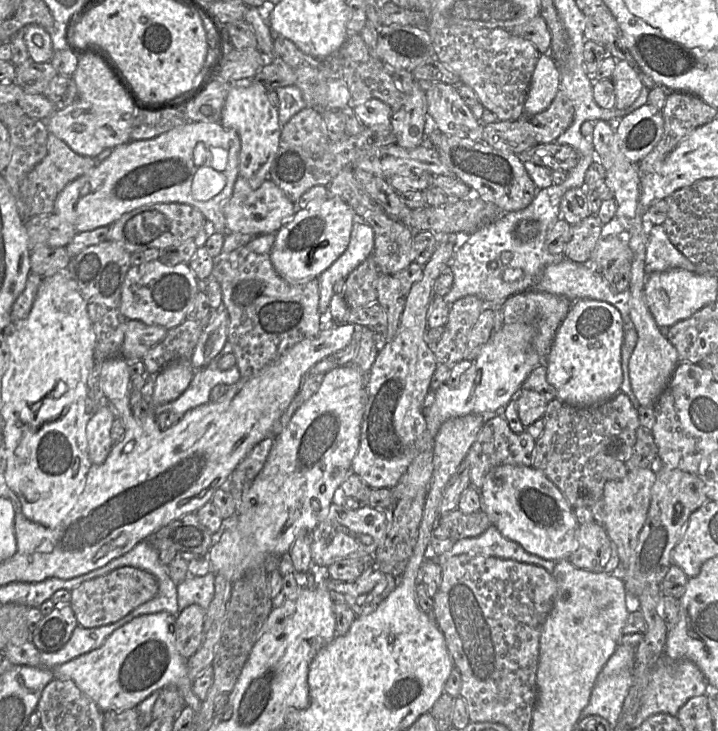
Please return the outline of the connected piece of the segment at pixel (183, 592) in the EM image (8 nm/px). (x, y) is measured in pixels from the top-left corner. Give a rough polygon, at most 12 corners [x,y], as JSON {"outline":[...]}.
{"outline":[[215,575],[190,576],[178,583],[179,609],[198,604],[207,611]]}

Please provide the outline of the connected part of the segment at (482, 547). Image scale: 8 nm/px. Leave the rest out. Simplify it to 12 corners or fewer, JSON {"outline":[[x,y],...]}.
{"outline":[[492,525],[429,556],[441,562],[462,554],[515,560],[553,572],[556,561],[527,552]]}

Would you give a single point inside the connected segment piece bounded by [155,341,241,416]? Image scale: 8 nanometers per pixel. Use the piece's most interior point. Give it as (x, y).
(197, 393)

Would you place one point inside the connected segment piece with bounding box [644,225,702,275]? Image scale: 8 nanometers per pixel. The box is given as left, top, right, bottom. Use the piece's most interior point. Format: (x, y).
(661, 255)

